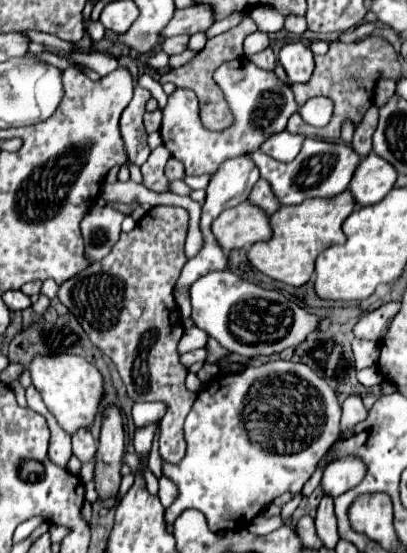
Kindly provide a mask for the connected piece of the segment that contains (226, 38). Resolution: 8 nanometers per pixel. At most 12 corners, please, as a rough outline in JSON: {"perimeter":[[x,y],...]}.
{"perimeter":[[253,19],[211,37],[193,61],[161,75],[161,83],[193,89],[207,129],[231,125],[211,79],[223,61],[243,55]]}

